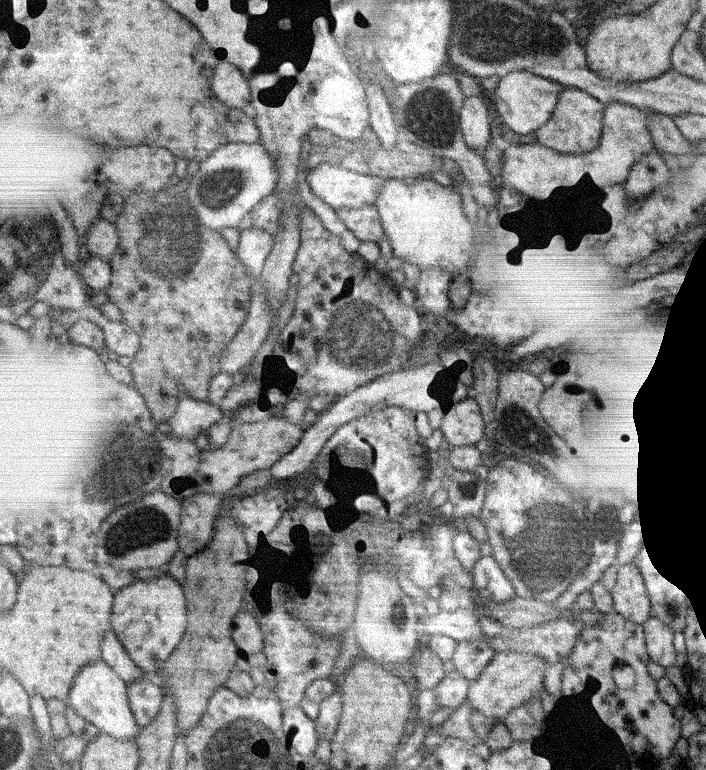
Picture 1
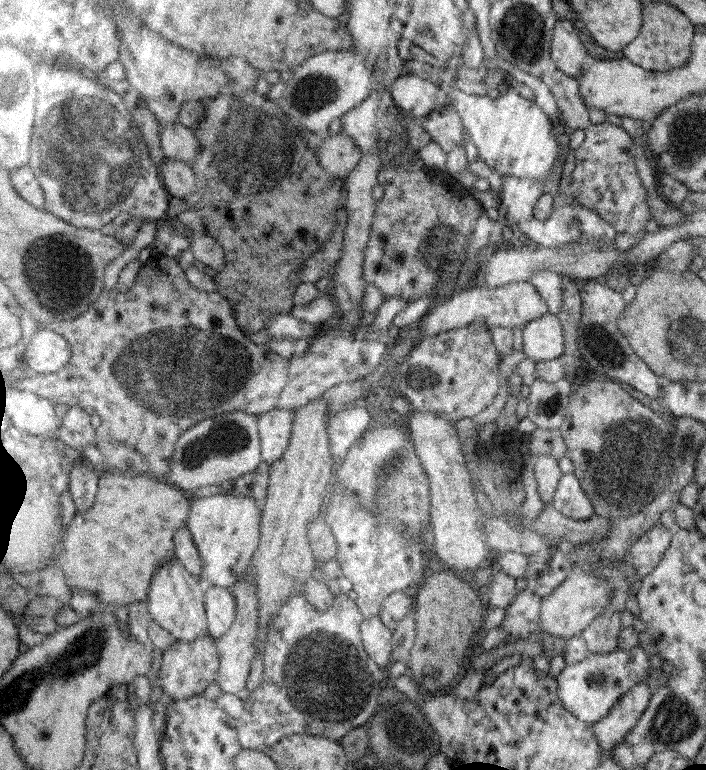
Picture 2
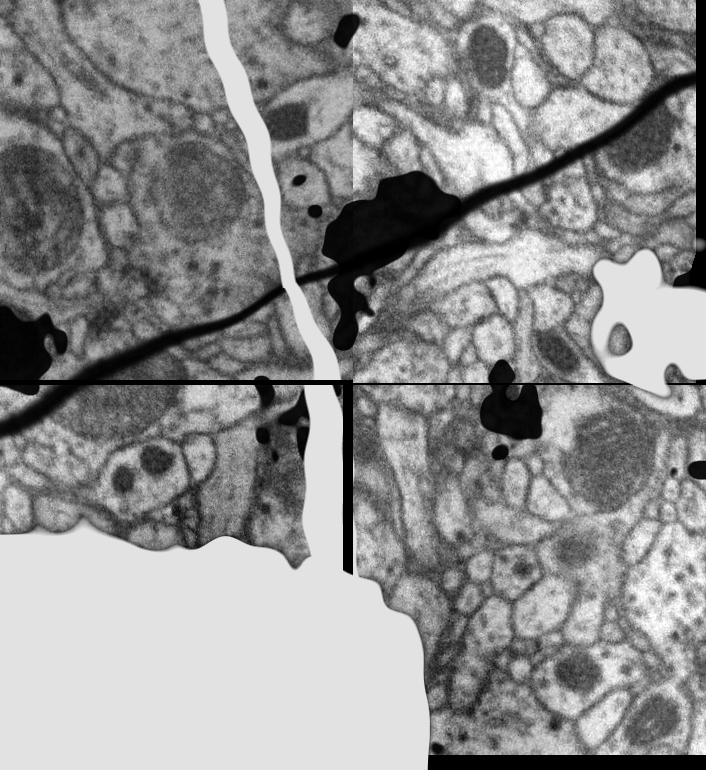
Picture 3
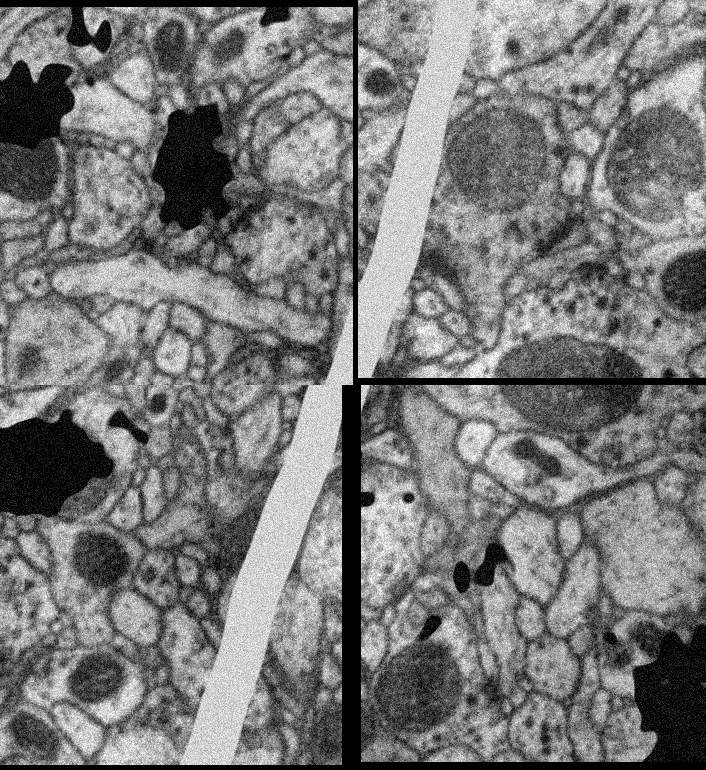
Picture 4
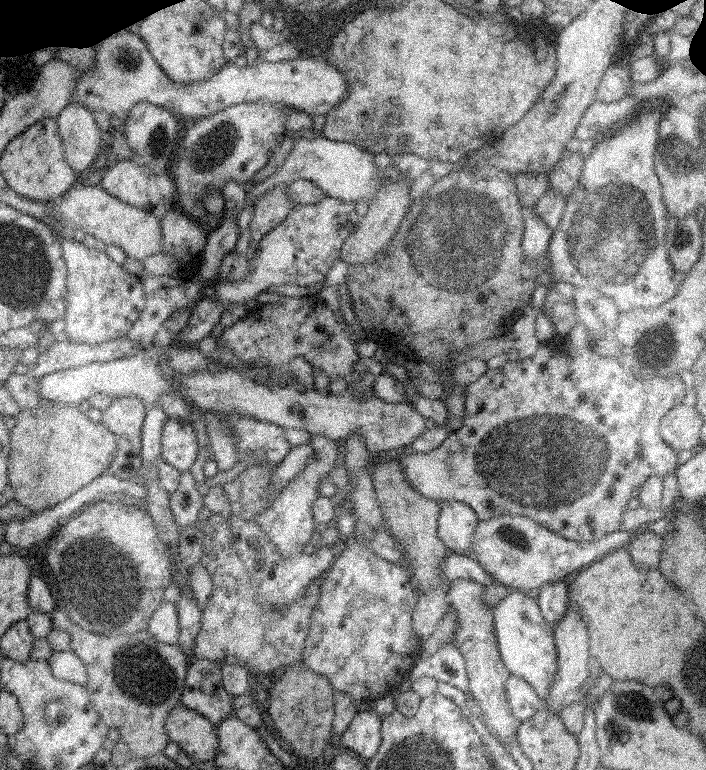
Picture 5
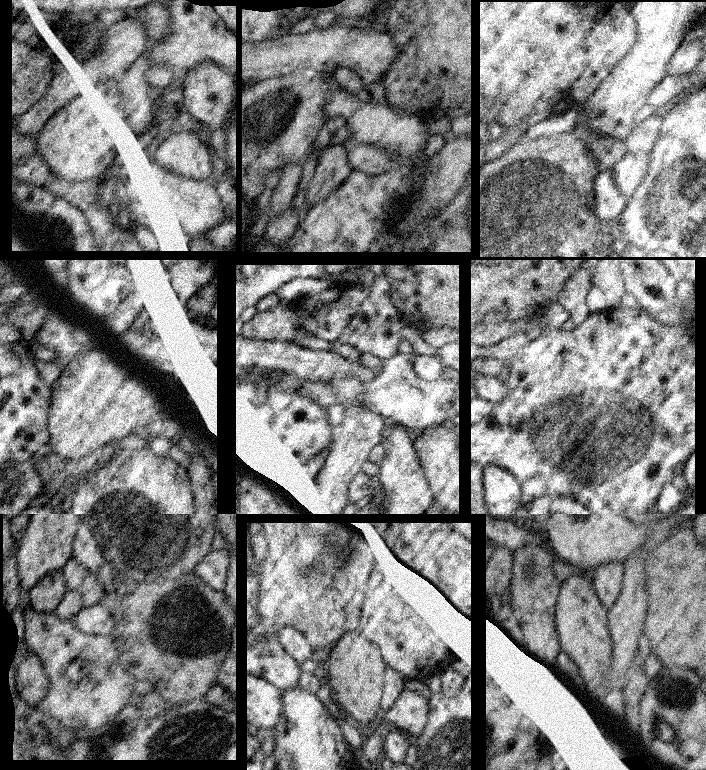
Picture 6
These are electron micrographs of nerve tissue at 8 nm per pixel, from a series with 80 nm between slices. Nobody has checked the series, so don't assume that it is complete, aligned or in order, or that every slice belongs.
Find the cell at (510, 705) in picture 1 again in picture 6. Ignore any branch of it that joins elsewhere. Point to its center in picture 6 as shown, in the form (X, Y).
(262, 704)

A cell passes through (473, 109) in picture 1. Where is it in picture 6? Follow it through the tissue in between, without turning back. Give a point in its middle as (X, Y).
(183, 152)

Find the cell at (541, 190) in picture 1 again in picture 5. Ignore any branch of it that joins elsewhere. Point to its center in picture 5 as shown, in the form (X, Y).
(89, 208)

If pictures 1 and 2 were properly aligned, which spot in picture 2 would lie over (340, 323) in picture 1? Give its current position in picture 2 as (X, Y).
(423, 237)

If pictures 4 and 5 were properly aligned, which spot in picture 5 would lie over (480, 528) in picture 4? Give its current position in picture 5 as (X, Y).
(470, 613)

